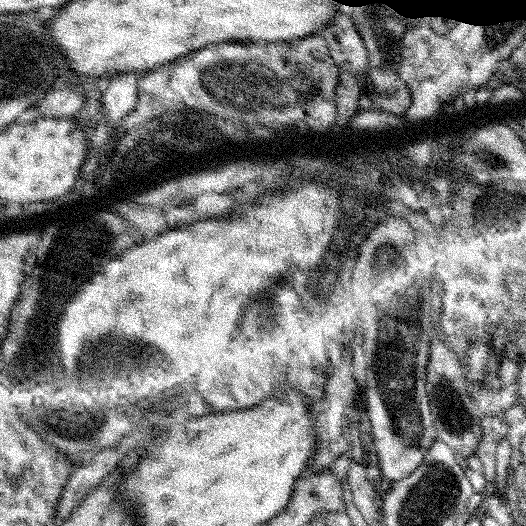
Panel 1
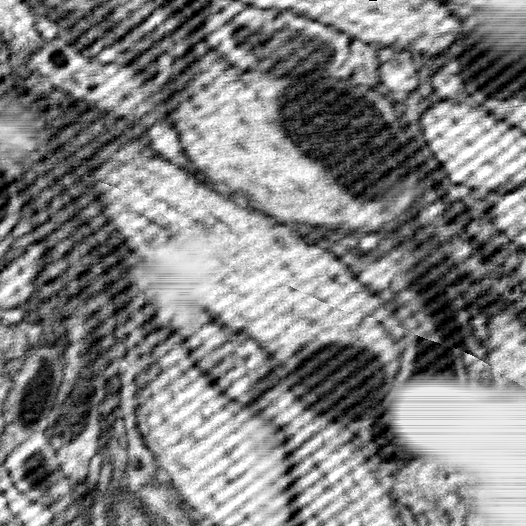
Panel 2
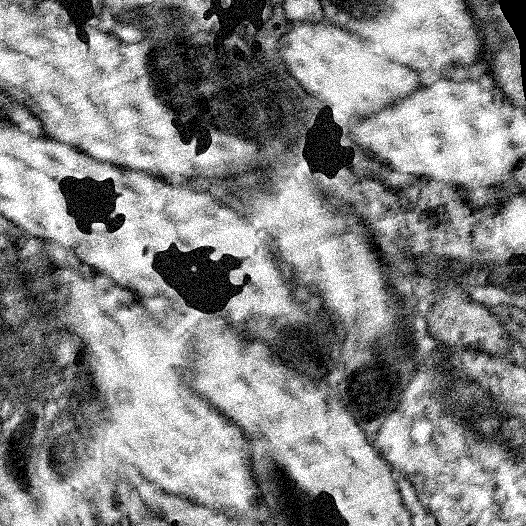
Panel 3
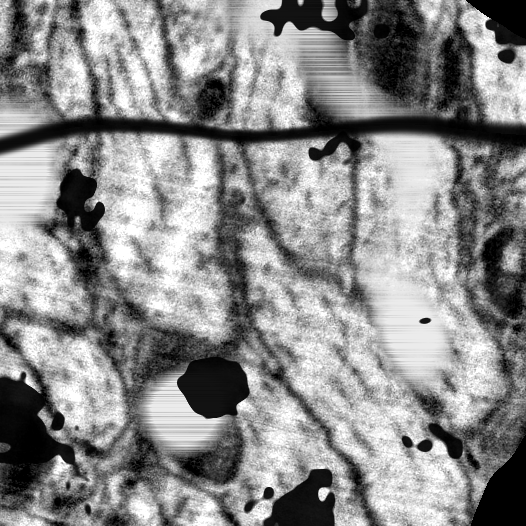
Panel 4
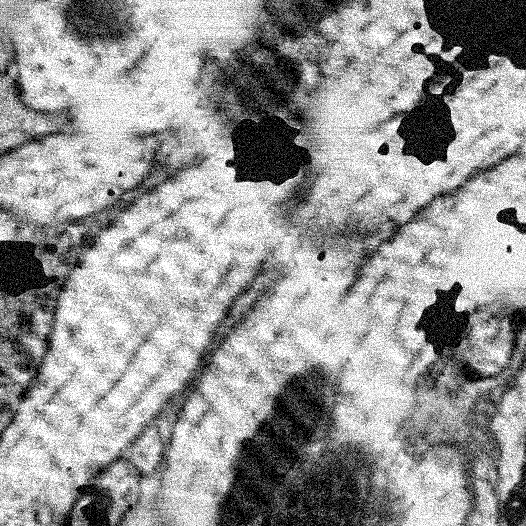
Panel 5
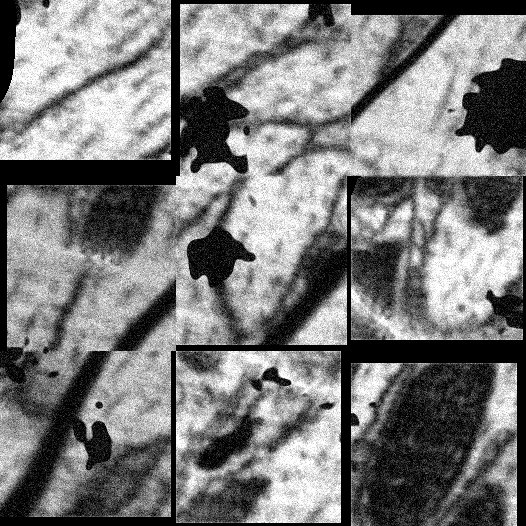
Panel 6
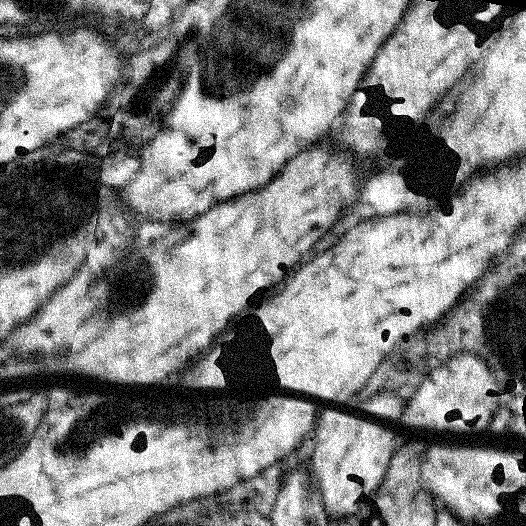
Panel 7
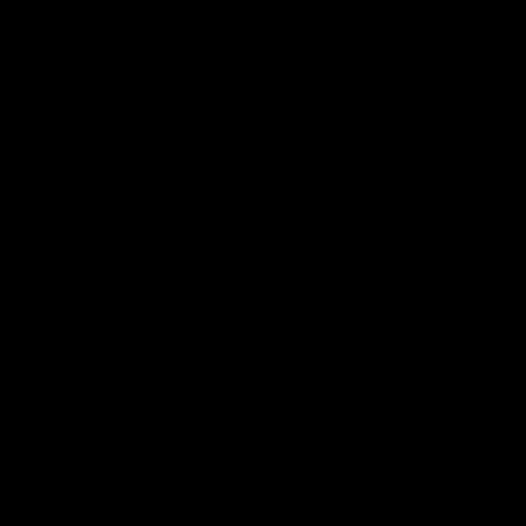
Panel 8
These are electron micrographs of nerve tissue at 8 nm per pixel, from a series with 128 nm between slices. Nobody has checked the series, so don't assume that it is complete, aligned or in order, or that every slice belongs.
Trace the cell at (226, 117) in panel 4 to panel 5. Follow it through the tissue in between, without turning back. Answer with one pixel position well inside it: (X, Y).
(146, 453)

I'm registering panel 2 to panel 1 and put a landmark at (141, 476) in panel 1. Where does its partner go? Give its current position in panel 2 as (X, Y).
(333, 486)

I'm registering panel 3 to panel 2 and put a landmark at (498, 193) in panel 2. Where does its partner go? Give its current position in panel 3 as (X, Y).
(388, 126)

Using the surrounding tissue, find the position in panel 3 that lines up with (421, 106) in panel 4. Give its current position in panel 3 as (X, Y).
(192, 514)

